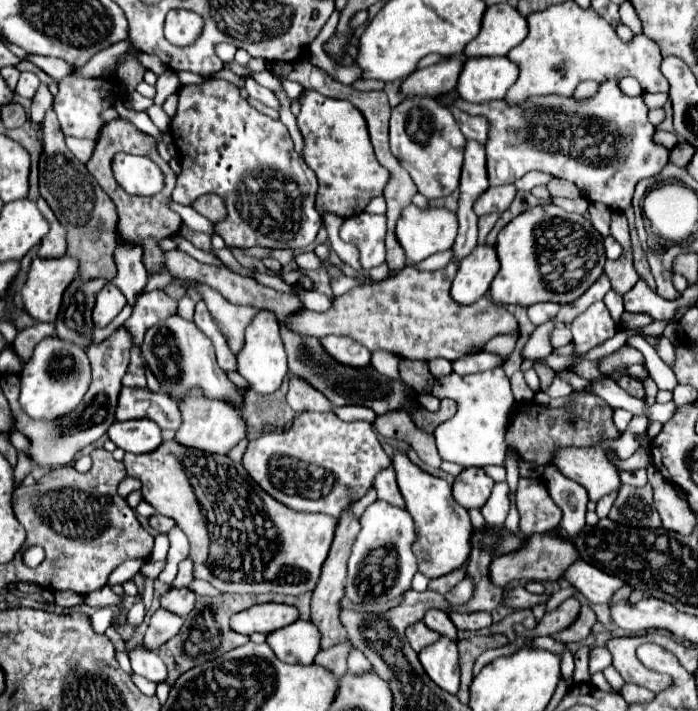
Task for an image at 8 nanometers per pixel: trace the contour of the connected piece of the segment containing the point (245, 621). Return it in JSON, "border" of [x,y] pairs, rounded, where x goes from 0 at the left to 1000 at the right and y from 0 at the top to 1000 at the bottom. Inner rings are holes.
{"border":[[[368,850],[348,861],[340,861],[331,866],[331,883],[342,892],[362,892],[362,889],[394,889],[400,883],[408,883],[420,878],[428,869],[426,855],[411,850]]]}

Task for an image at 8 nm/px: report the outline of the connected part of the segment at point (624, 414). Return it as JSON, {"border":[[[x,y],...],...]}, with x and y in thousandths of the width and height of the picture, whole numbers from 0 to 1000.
{"border":[[[890,574],[878,577],[878,594],[881,594],[881,599],[884,599],[890,608],[895,608],[895,605],[898,605],[898,599],[901,599],[904,588],[907,588],[907,582],[904,582],[904,579],[898,579],[898,577],[890,577]]]}

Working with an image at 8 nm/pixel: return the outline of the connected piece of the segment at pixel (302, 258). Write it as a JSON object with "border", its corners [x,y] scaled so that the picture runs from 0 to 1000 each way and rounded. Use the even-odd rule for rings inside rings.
{"border":[[[434,354],[434,357],[428,357],[428,360],[426,360],[426,371],[428,371],[428,377],[434,377],[434,380],[454,380],[454,377],[463,374],[460,366],[457,366],[448,354]]]}

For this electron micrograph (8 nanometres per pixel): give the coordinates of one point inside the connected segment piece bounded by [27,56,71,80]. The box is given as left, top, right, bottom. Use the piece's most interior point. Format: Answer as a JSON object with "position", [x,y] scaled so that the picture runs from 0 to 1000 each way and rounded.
{"position":[79,94]}

